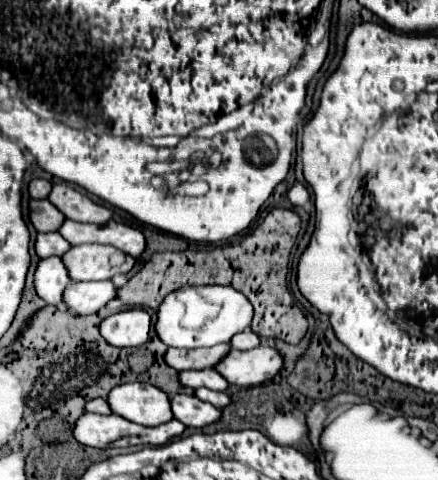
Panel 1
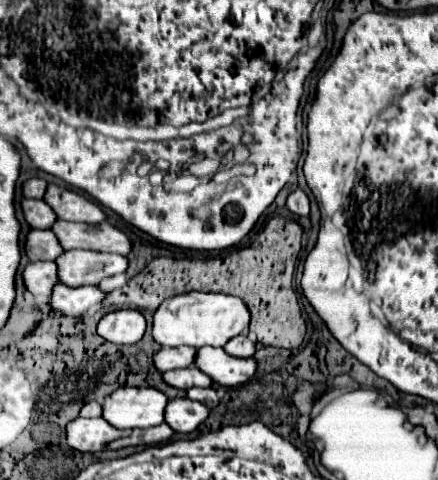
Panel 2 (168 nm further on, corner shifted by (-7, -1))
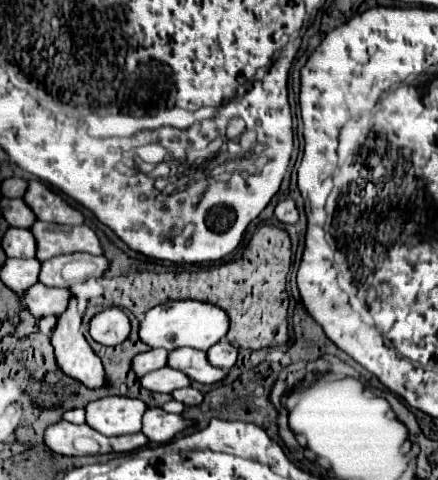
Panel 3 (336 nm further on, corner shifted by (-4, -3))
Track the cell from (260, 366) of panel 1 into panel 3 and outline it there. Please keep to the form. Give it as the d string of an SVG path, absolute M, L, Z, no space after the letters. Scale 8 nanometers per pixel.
M175 348L173 352L169 352L167 366L181 370L191 380L201 382L201 384L213 384L227 376L227 372L223 372L219 368L211 368L205 352L193 350L193 348Z

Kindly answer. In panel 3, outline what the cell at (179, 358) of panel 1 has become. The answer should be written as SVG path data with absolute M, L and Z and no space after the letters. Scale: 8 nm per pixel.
M157 348L157 350L147 350L147 352L141 352L137 354L133 360L131 360L131 370L137 374L137 376L143 376L145 372L151 372L151 370L159 370L165 366L165 360L167 360L167 352Z

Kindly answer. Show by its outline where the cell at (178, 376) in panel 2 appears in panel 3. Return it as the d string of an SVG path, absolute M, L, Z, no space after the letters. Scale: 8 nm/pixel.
M169 366L161 368L161 370L153 370L153 372L147 372L145 376L139 378L139 384L151 392L173 392L177 388L185 388L191 384L191 380L183 374L183 372L177 372Z

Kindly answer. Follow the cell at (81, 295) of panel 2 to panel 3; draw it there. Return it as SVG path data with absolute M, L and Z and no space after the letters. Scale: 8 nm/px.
M33 284L29 286L23 294L21 294L21 302L25 304L25 308L35 316L49 316L49 314L57 314L65 310L65 300L69 300L69 290L61 290L61 288L47 288L43 284Z

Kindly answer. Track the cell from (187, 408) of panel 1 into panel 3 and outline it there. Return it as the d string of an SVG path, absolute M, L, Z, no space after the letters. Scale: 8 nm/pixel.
M147 408L143 414L143 428L141 432L153 444L165 444L173 440L181 430L185 430L191 422L179 414L167 414L163 408Z

